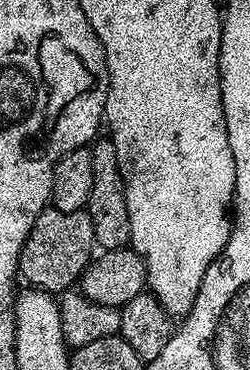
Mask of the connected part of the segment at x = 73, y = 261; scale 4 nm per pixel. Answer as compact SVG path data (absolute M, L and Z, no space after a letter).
M47 207L34 222L30 234L20 251L19 275L29 280L33 289L49 294L69 291L83 276L94 259L98 245L94 222L87 211L63 212Z

